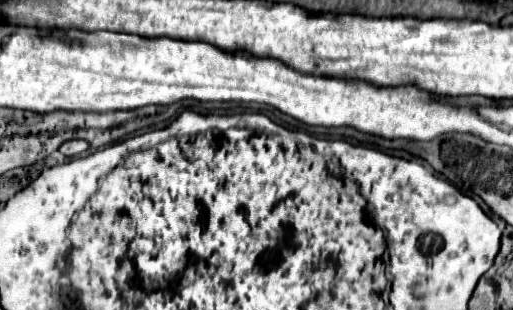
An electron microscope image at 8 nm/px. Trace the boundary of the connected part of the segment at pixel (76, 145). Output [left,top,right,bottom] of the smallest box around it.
[59,140,89,158]

